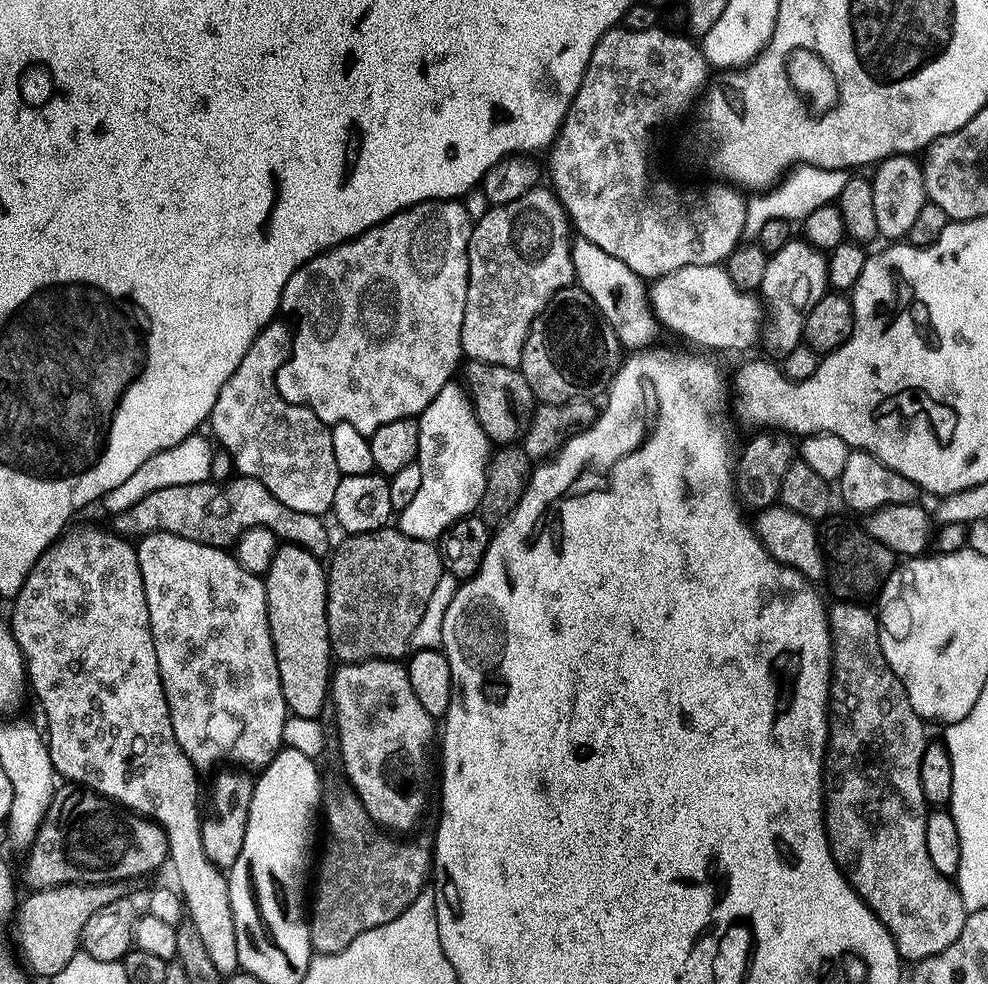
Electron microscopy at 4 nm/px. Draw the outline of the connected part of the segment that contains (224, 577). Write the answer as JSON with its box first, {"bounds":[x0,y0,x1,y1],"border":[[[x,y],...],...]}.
{"bounds":[135,532,290,770],"border":[[[155,532],[143,537],[135,549],[150,610],[158,670],[178,746],[198,770],[224,765],[263,770],[279,754],[285,743],[284,727],[290,721],[268,625],[263,579],[242,567],[231,551],[190,542],[190,538],[178,534]]]}

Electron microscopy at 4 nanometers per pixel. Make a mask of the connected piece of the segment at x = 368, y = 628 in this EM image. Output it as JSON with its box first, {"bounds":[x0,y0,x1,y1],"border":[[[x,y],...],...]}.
{"bounds":[326,526,445,664],"border":[[[385,526],[373,532],[353,532],[343,538],[345,540],[337,548],[335,545],[334,551],[331,553],[332,565],[329,563],[326,568],[328,578],[328,637],[332,643],[332,656],[345,664],[357,664],[360,660],[400,660],[407,657],[412,648],[411,635],[414,634],[414,630],[422,621],[423,614],[426,613],[427,602],[430,601],[430,596],[434,592],[435,586],[438,585],[438,580],[445,574],[439,547],[430,540],[410,538],[396,526]]]}

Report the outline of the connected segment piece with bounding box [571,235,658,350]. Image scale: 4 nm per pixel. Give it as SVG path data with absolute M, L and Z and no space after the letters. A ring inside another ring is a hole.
M577 235L571 241L573 274L575 283L598 306L600 313L610 322L620 339L621 345L628 350L644 350L656 336L658 321L652 314L648 298L648 288L643 276L634 274L626 262L618 262L606 250L598 250L594 242L590 242L585 236Z

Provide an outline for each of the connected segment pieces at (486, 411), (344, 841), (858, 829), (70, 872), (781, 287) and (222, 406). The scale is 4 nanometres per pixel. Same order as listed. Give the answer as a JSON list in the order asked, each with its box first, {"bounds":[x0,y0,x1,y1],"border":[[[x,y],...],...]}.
[{"bounds":[463,359,538,446],"border":[[[469,359],[463,365],[463,372],[463,387],[472,402],[476,420],[489,441],[496,446],[516,444],[528,429],[528,423],[532,420],[532,411],[538,403],[536,395],[530,390],[530,382],[526,382],[519,367],[492,365],[490,362]]]},{"bounds":[308,794,433,954],"border":[[[355,794],[336,796],[329,802],[328,809],[326,808],[327,804],[322,812],[322,820],[324,816],[328,829],[324,832],[320,865],[316,868],[316,889],[313,892],[311,889],[310,892],[308,933],[317,953],[334,954],[346,950],[346,946],[350,946],[350,942],[354,942],[358,934],[366,934],[366,930],[374,930],[374,926],[382,926],[396,918],[406,906],[410,906],[410,902],[414,902],[419,892],[425,891],[427,884],[424,883],[427,880],[429,883],[433,875],[432,850],[427,843],[407,844],[404,841],[407,839],[382,834]]]},{"bounds":[824,602,966,962],"border":[[[836,602],[833,608],[831,605],[828,612],[828,630],[832,633],[832,685],[828,687],[828,746],[824,749],[824,831],[828,834],[828,845],[832,856],[836,859],[836,865],[840,867],[850,887],[858,893],[864,904],[879,918],[884,929],[892,936],[901,961],[919,962],[946,950],[946,946],[950,946],[954,938],[962,934],[966,913],[962,906],[960,891],[956,889],[955,883],[934,868],[926,850],[926,822],[930,808],[924,803],[920,781],[922,754],[926,743],[925,721],[920,719],[914,706],[910,706],[910,698],[902,682],[894,674],[894,670],[890,670],[886,662],[886,654],[882,654],[877,613],[873,609],[871,612],[870,609],[863,608],[860,604],[863,603]]]},{"bounds":[24,790,168,890],"border":[[[58,790],[52,796],[46,810],[46,818],[36,831],[34,842],[27,849],[28,861],[24,864],[24,880],[32,890],[53,888],[63,884],[115,884],[129,882],[135,876],[144,876],[155,868],[165,867],[168,860],[168,839],[166,834],[147,816],[137,816],[126,808],[119,807],[87,790],[72,790],[63,796]]]},{"bounds":[758,238,829,358],"border":[[[791,238],[780,250],[769,255],[766,274],[758,289],[766,309],[766,323],[762,328],[762,345],[764,344],[765,350],[769,352],[767,353],[769,357],[783,358],[786,354],[790,354],[790,350],[794,350],[794,346],[798,346],[803,341],[804,313],[814,310],[814,302],[818,302],[818,298],[822,298],[827,291],[829,291],[828,257],[807,240]]]},{"bounds":[210,318,341,517],"border":[[[280,318],[273,319],[271,324],[257,334],[242,362],[238,362],[234,374],[230,374],[222,390],[218,390],[210,425],[212,424],[213,434],[220,439],[219,447],[232,456],[232,463],[239,475],[262,482],[262,486],[266,486],[266,490],[270,490],[270,494],[282,502],[282,506],[290,506],[290,510],[302,510],[302,514],[323,517],[332,511],[334,490],[338,490],[341,478],[338,462],[334,462],[331,427],[321,422],[309,408],[286,402],[276,385],[278,370],[292,353],[293,335],[293,329]]]}]

